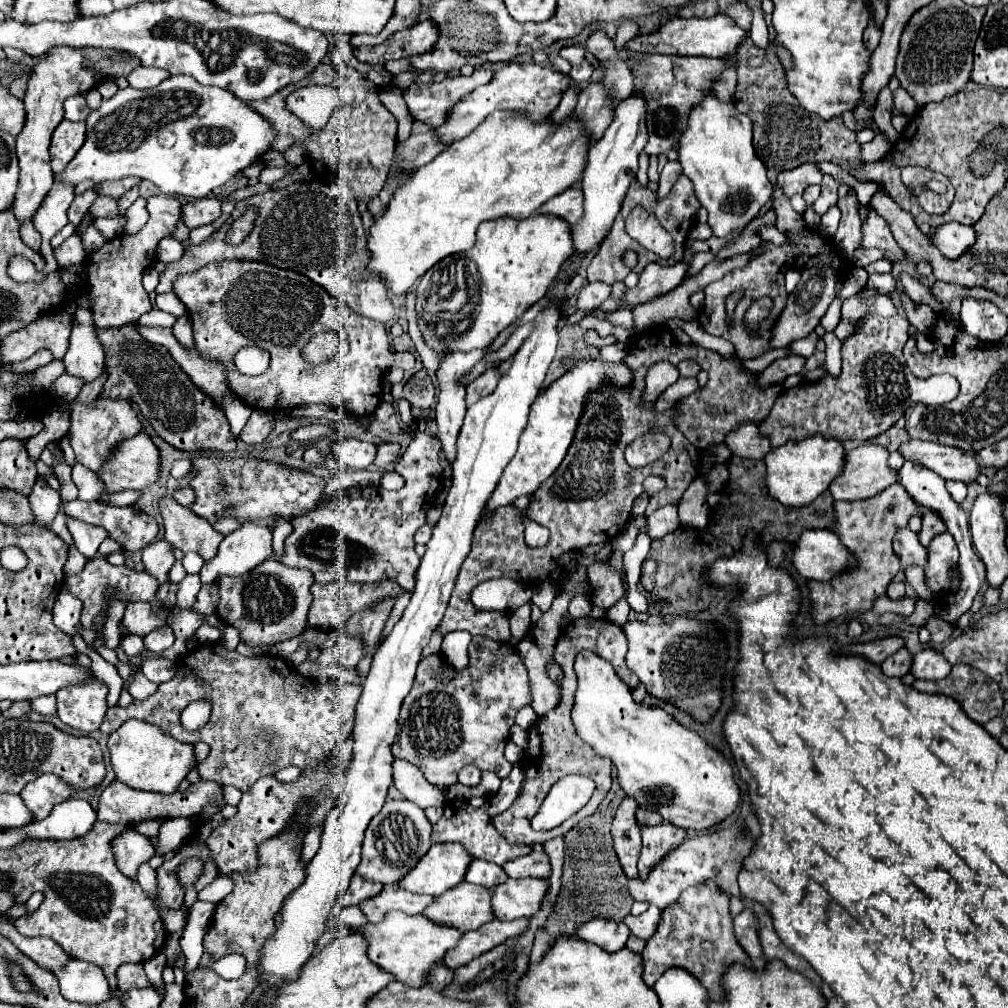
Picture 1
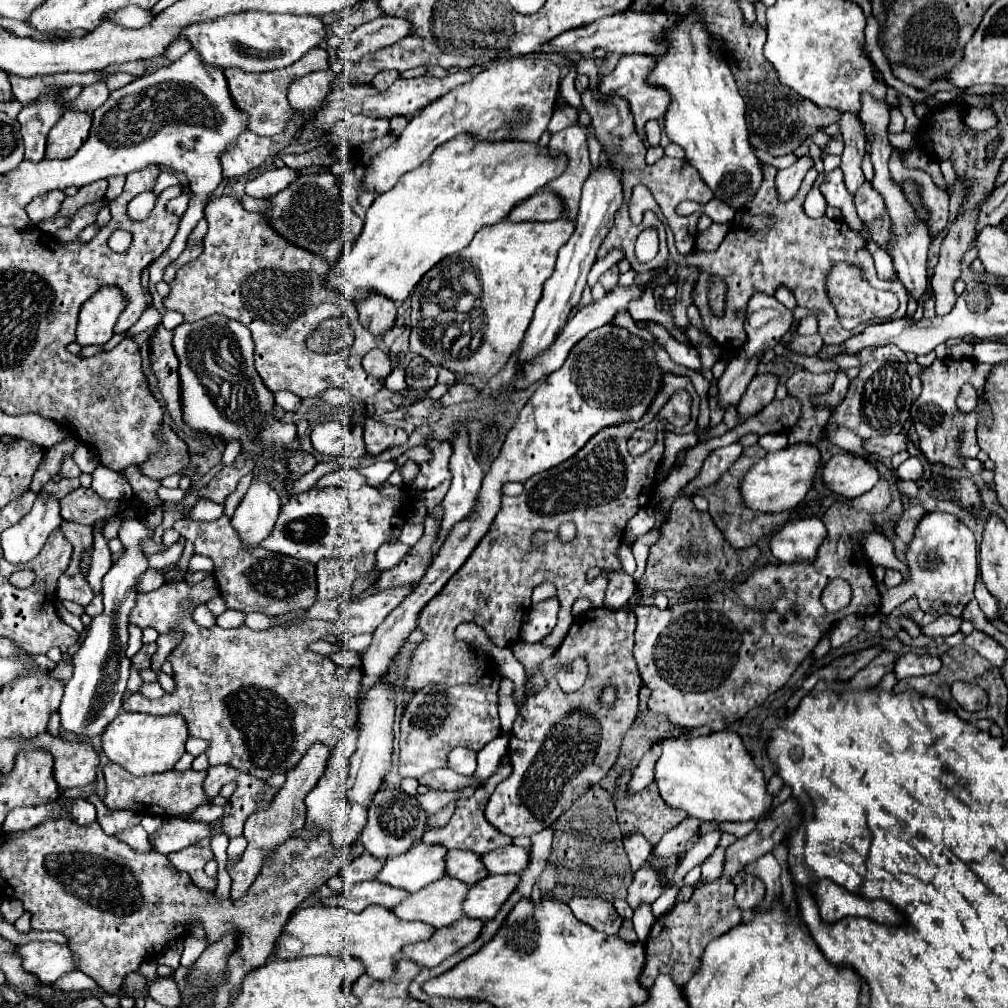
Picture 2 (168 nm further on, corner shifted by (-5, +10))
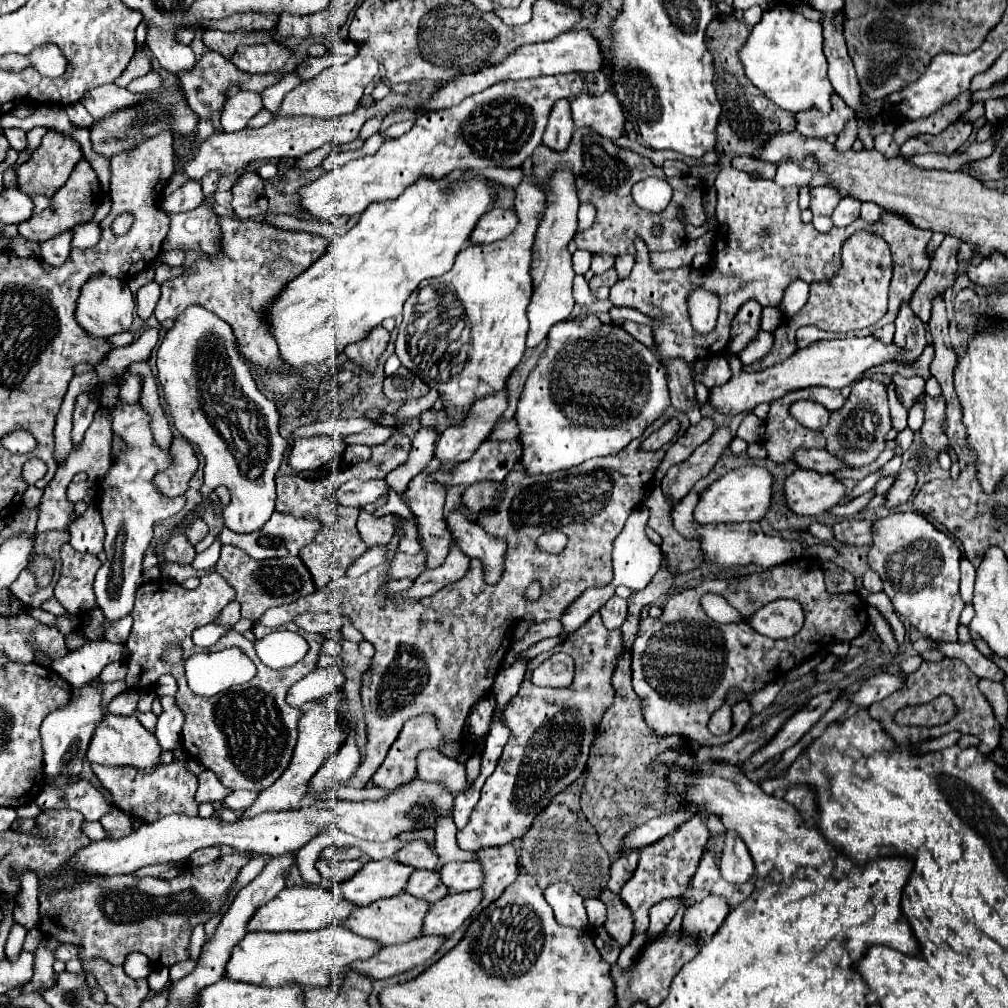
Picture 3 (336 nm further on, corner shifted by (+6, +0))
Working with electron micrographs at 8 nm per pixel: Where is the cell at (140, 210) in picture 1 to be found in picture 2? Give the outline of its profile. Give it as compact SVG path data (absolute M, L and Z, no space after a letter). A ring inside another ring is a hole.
M163 171L163 173L159 175L159 179L157 179L157 185L155 185L153 193L161 193L163 189L167 189L167 187L173 187L173 185L179 185L179 179L177 179L177 175L175 175L175 173L171 173L171 171Z

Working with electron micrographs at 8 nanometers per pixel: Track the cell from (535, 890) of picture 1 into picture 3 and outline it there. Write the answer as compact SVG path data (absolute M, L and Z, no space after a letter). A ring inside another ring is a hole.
M480 889L452 893L430 907L430 913L424 919L422 935L452 935L466 919L472 917L474 909L480 905Z

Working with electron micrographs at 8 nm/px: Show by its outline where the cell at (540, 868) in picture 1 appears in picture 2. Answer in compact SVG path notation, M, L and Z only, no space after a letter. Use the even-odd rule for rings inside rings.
M515 845L499 847L481 855L481 861L489 875L521 873L523 867L527 867L527 849L515 847Z

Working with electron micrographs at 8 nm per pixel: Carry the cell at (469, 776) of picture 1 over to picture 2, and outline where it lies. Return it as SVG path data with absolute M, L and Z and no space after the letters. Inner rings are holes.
M455 747L447 755L447 767L459 775L473 775L477 769L477 753L465 747Z

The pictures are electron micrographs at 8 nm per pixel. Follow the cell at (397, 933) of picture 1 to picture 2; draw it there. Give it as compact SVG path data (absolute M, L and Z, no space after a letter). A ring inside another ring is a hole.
M299 907L289 921L283 925L277 937L275 957L299 959L309 955L331 955L331 957L355 957L363 963L365 975L373 979L391 977L395 959L401 955L401 947L417 943L433 935L433 927L425 923L403 923L395 919L385 907L367 907L367 911L353 913L343 907Z

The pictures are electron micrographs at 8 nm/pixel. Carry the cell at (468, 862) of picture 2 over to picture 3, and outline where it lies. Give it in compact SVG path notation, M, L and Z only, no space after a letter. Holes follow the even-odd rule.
M418 869L410 875L408 879L408 893L426 899L426 901L440 901L448 895L448 889L444 889L444 885L440 885L440 873L438 871L426 871L426 869Z

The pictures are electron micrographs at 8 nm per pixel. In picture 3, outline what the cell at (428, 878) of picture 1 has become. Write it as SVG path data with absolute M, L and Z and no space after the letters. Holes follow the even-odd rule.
M396 859L370 861L352 879L340 883L340 893L356 905L370 905L372 901L402 893L414 871L412 865L400 865Z

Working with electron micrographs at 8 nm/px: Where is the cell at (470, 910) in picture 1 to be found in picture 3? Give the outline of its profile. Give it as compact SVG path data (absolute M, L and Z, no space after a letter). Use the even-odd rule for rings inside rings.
M400 893L396 897L390 899L380 899L374 901L372 905L360 907L356 909L346 921L344 927L352 929L354 933L362 935L362 937L370 937L376 939L382 945L396 945L396 943L408 943L412 939L422 937L420 933L420 925L424 925L424 913L428 913L430 903L420 901L418 897L412 897L410 893Z

